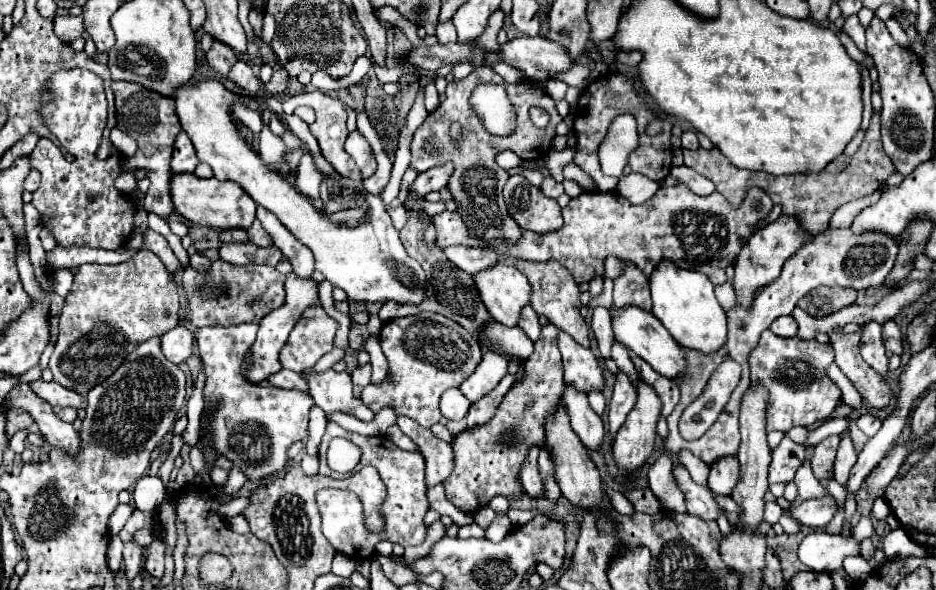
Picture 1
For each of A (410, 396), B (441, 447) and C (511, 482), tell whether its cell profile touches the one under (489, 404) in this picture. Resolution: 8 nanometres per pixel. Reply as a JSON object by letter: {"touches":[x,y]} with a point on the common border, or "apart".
{"A":"apart","B":"apart","C":{"touches":[495,409]}}

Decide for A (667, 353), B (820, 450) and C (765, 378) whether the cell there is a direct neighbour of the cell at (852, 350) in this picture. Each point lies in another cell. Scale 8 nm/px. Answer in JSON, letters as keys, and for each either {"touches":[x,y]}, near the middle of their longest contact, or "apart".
{"A":"apart","B":"apart","C":{"touches":[833,351]}}

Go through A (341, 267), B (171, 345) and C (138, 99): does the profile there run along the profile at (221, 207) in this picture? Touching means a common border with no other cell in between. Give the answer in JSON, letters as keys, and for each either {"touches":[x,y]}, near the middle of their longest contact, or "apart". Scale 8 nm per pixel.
{"A":{"touches":[239,185]},"B":"apart","C":{"touches":[170,193]}}

